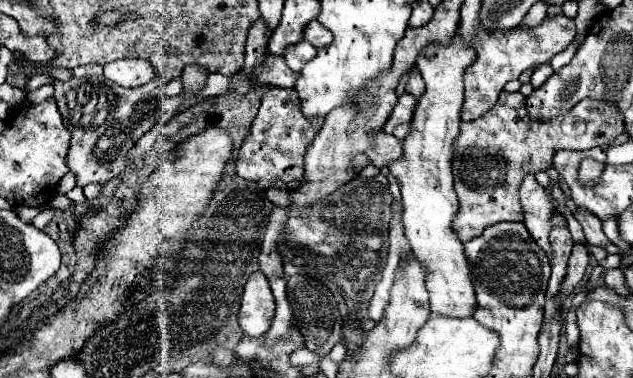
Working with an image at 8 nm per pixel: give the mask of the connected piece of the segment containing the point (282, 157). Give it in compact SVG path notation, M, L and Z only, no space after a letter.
M266 87L260 103L260 111L252 121L250 135L242 141L242 147L236 157L236 173L244 179L258 181L262 189L278 187L294 191L302 183L304 173L304 151L312 143L316 131L322 123L308 123L300 111L298 93L294 89Z

